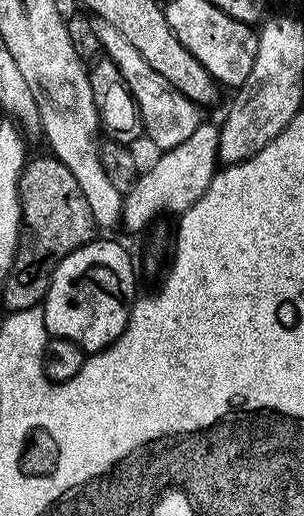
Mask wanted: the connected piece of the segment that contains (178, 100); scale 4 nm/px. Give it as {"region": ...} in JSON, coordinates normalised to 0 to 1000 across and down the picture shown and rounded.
{"region":[[[421,95],[414,110],[388,110],[385,126],[438,194],[447,196],[447,209],[457,211],[457,240],[470,242],[484,271],[500,271],[516,281],[516,291],[536,293],[586,285],[586,277],[612,277],[625,262],[664,238],[661,213],[635,196],[615,196],[586,174],[546,161],[467,107],[454,107],[438,95]]]}

